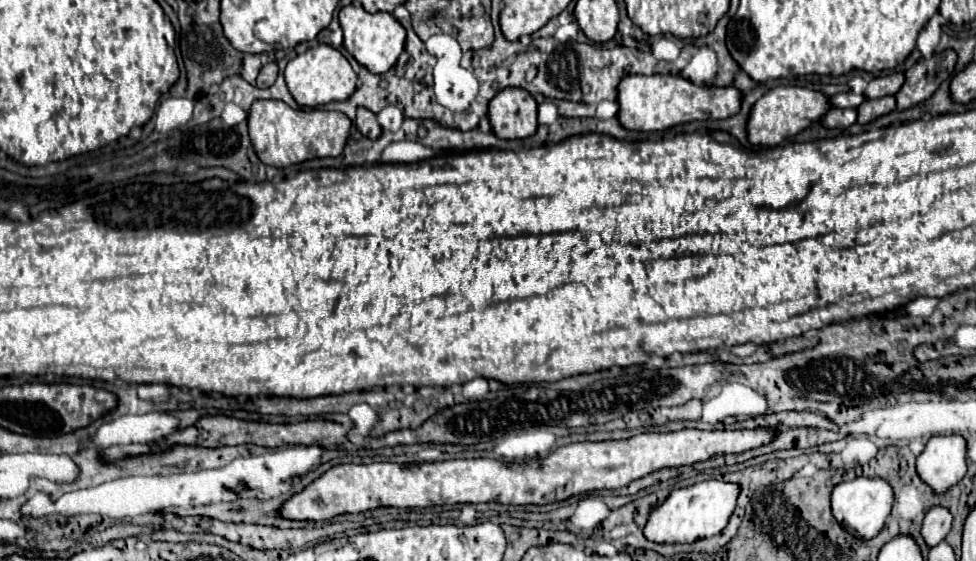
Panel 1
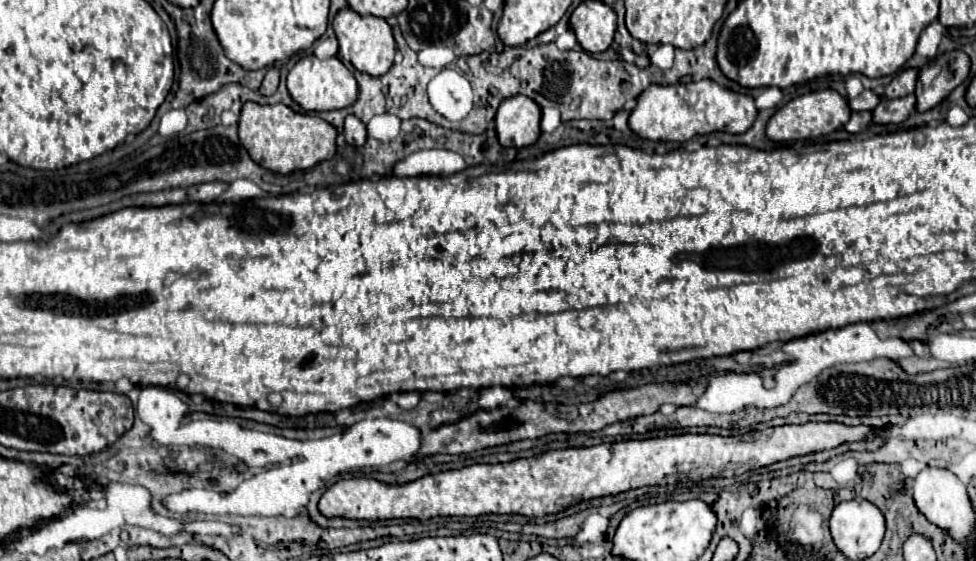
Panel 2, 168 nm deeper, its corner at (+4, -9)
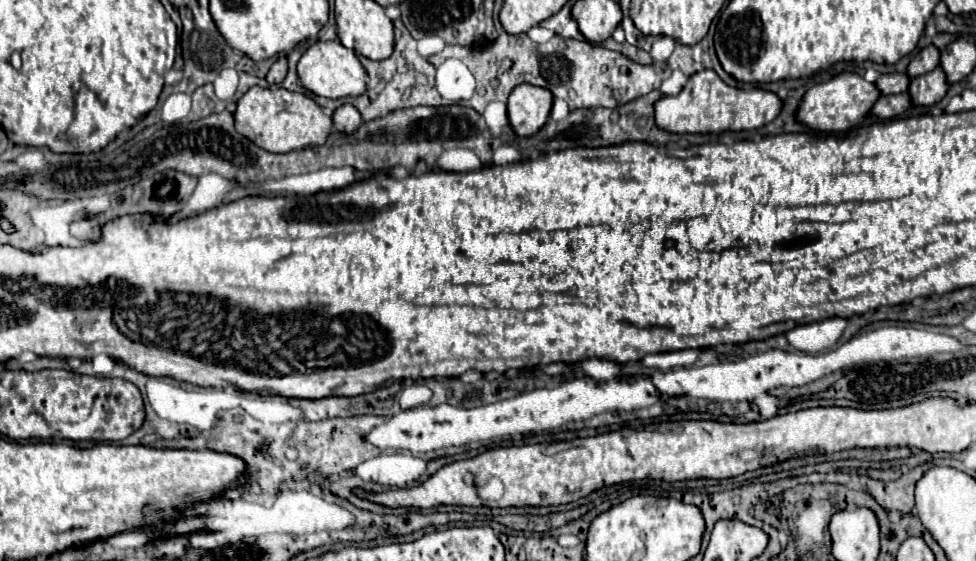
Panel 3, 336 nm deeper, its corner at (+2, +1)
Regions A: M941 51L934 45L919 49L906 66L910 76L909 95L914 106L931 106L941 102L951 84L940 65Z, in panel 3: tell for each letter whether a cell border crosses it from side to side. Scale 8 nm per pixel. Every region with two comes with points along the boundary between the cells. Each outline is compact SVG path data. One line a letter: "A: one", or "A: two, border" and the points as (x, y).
A: two, border (938, 67), (936, 66), (911, 79)

